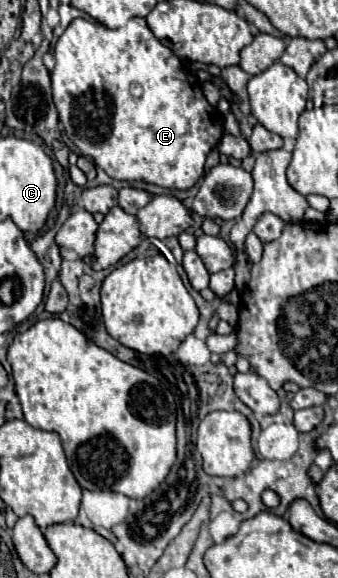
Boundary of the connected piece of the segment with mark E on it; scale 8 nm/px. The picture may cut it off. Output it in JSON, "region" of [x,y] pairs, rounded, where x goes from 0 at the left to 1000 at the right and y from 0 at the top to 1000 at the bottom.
{"region":[[[411,29],[340,54],[281,36],[222,33],[163,78],[151,154],[192,234],[228,251],[240,268],[269,272],[287,289],[352,313],[429,313],[488,327],[559,327],[601,306],[607,275],[660,234],[660,202],[601,168],[583,133],[500,81],[459,67],[429,33]]]}

